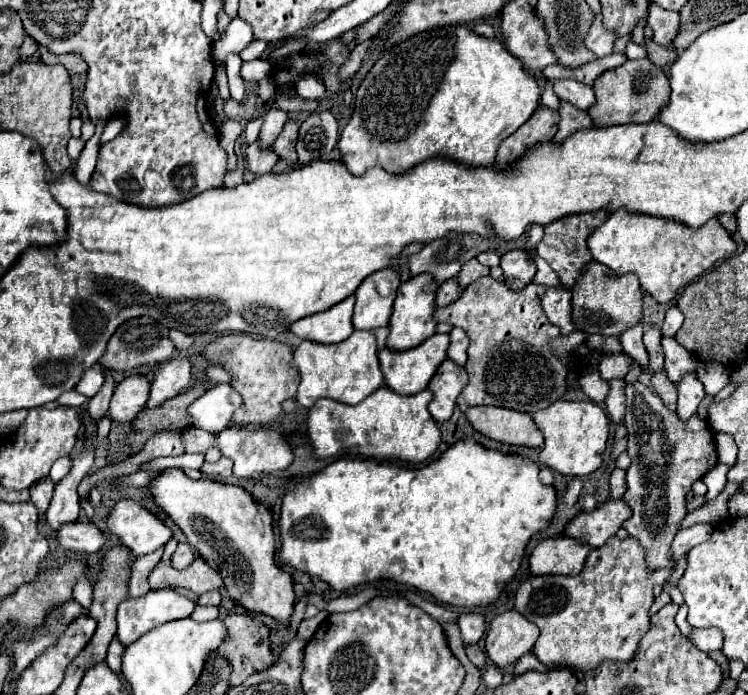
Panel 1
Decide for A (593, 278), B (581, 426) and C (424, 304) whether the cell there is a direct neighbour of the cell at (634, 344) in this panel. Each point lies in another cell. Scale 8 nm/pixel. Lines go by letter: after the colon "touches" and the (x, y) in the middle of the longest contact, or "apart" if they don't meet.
A: touches (628, 327)
B: apart
C: apart

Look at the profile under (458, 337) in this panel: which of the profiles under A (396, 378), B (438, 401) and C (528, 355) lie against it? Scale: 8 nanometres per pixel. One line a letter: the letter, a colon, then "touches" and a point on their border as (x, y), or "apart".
A: touches (448, 345)
B: touches (454, 363)
C: touches (467, 339)

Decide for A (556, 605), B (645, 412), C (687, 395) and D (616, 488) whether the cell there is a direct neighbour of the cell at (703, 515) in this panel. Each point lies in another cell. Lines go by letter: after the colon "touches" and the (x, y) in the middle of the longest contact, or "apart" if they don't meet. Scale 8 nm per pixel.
A: touches (695, 523)
B: touches (680, 521)
C: apart
D: apart

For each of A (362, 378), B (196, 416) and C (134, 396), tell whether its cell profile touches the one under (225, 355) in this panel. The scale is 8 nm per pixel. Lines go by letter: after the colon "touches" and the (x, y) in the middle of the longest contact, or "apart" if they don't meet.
A: touches (296, 372)
B: touches (240, 403)
C: apart

